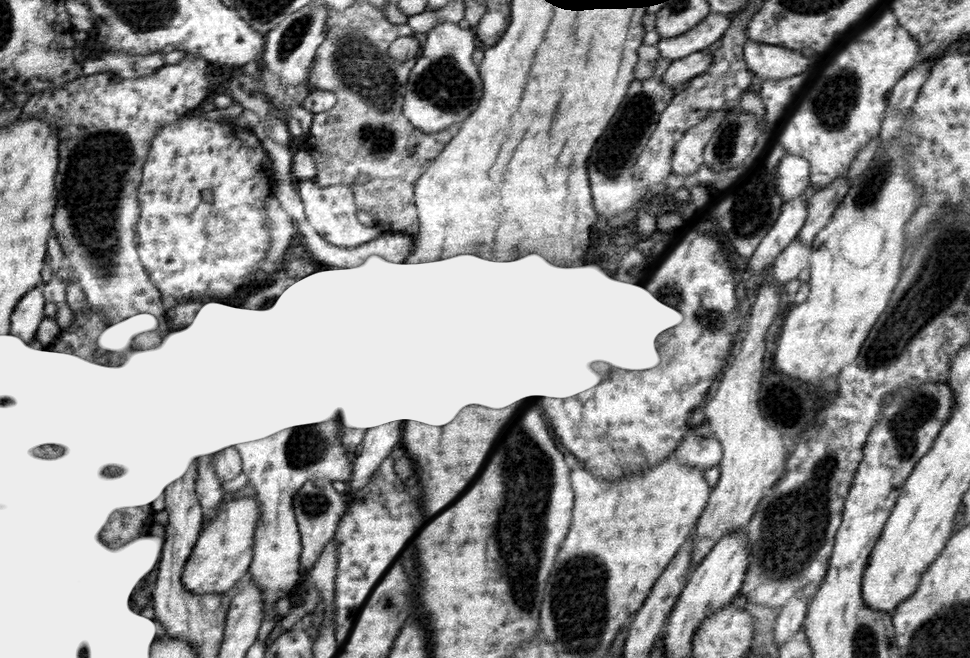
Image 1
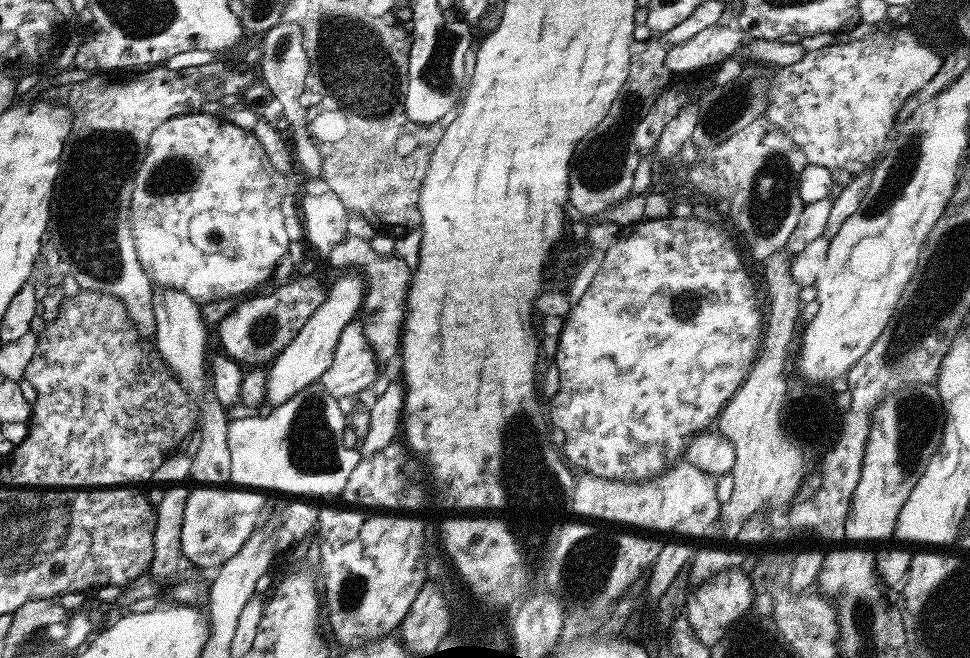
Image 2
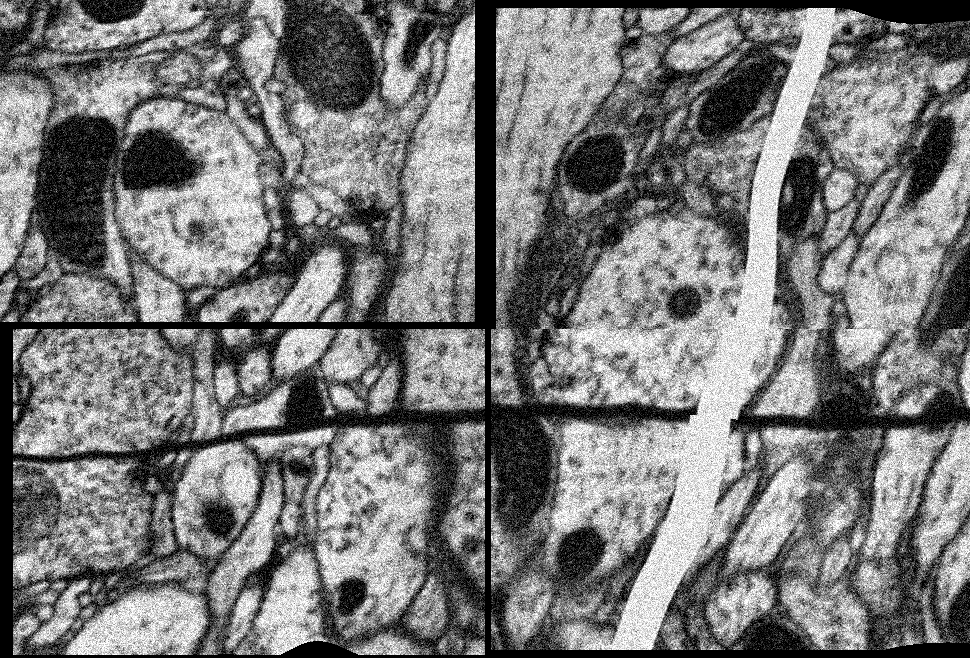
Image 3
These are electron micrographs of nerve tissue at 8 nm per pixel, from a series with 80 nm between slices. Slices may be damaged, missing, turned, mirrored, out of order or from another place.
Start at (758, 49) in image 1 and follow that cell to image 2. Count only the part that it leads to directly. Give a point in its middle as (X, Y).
(776, 54)

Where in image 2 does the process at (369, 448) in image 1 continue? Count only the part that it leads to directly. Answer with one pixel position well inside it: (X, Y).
(386, 418)

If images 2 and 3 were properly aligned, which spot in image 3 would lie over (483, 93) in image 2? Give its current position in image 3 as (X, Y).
(454, 82)

